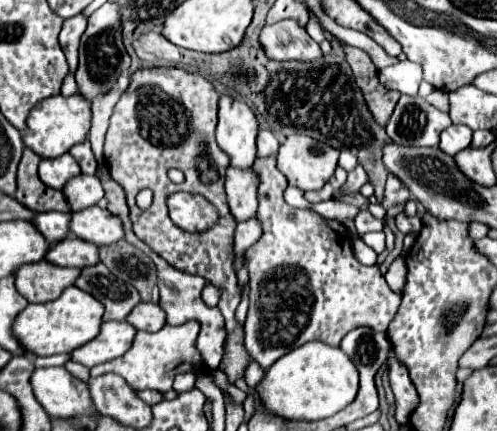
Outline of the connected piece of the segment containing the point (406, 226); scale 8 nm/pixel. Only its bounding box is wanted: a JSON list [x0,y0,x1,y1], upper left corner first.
[394,211,422,235]

